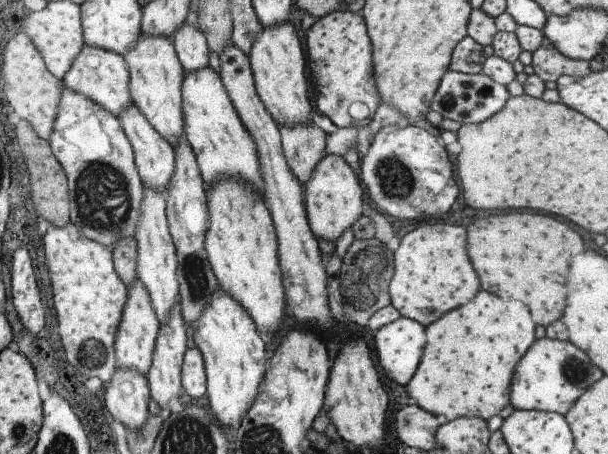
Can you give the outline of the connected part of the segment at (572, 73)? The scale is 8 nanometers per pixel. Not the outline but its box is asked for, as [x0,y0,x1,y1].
[531,41,591,82]

